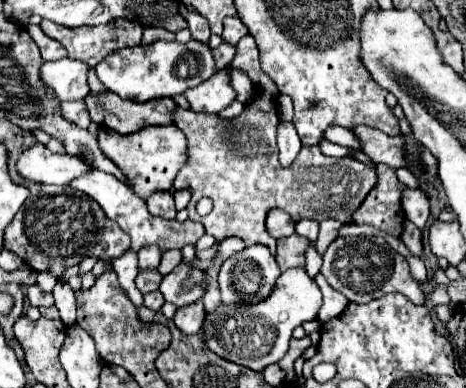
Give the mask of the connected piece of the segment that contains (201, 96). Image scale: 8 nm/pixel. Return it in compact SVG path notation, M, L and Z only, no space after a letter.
M222 71L208 81L186 89L184 93L186 101L190 103L192 111L204 111L204 113L220 113L224 107L228 107L234 99L236 93L230 85L228 75Z

